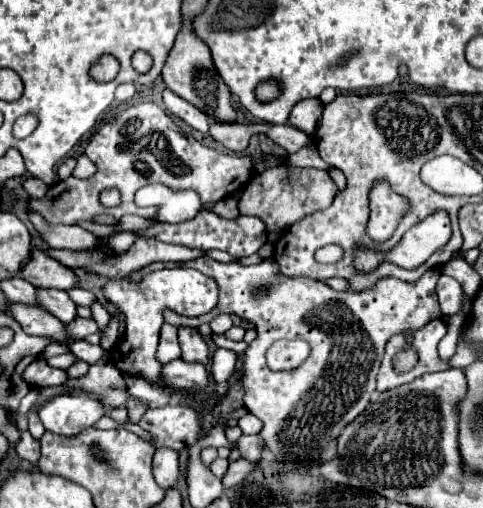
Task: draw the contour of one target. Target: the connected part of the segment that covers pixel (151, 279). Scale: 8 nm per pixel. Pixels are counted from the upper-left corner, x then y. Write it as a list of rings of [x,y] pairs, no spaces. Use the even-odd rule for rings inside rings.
[[[174,268],[174,270],[160,270],[148,274],[140,286],[132,286],[128,278],[120,278],[116,282],[108,282],[104,286],[106,300],[116,304],[126,314],[128,330],[124,334],[124,340],[120,340],[112,348],[112,360],[116,362],[118,370],[126,374],[138,374],[150,384],[156,382],[156,374],[160,374],[160,362],[156,362],[156,344],[162,328],[162,310],[166,306],[177,306],[179,314],[188,317],[197,317],[212,310],[212,306],[218,304],[218,284],[200,274],[198,270],[188,268]]]

